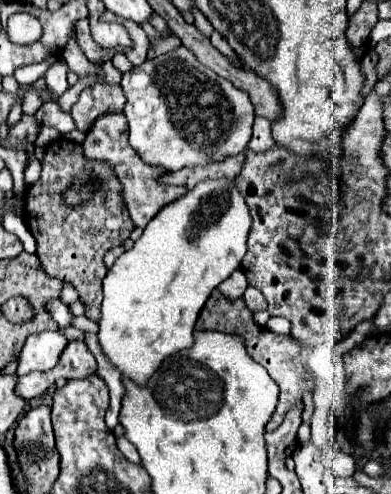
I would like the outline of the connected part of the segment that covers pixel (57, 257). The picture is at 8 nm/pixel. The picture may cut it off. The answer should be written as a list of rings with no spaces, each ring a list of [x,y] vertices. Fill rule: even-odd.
[[[67,138],[53,140],[47,146],[47,152],[43,158],[41,178],[31,188],[25,190],[25,222],[37,240],[37,248],[39,248],[37,256],[41,258],[47,274],[53,278],[71,282],[77,288],[79,298],[87,304],[85,316],[97,322],[99,306],[103,300],[101,280],[107,274],[103,256],[107,250],[121,246],[129,238],[129,234],[133,232],[135,226],[123,204],[123,198],[121,198],[123,188],[121,188],[119,180],[103,182],[103,190],[99,190],[91,202],[79,206],[77,210],[67,210],[67,206],[63,206],[61,190],[65,190],[67,184],[71,184],[71,178],[75,178],[75,174],[79,174],[83,170],[113,174],[113,170],[107,164],[103,164],[103,162],[95,164],[93,160],[87,160],[79,142],[73,142]],[[117,214],[119,214],[119,226],[105,226],[107,218],[117,216]]]

